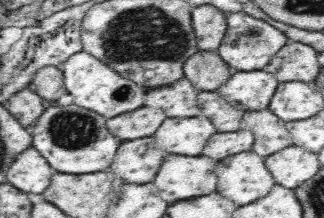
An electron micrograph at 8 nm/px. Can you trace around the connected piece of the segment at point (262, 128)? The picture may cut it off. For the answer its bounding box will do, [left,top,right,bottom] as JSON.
[240,107,293,158]

